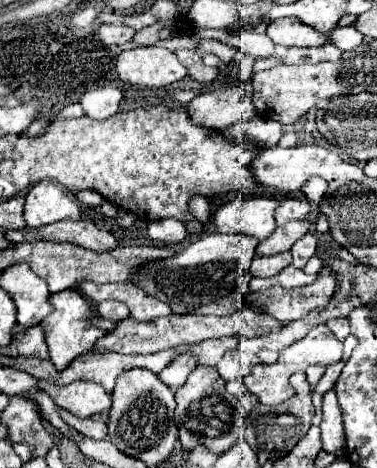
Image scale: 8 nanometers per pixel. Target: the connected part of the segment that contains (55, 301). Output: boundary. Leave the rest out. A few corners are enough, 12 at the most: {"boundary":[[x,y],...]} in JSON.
{"boundary":[[66,289],[42,321],[50,361],[62,371],[106,335],[94,307]]}

